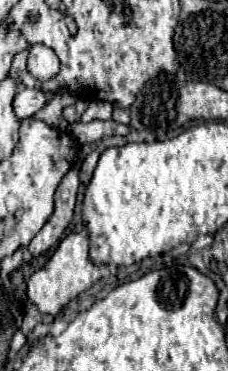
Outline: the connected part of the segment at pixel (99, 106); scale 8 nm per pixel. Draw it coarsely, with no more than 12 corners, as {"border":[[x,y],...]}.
{"border":[[92,101],[80,121],[112,119],[108,101]]}

